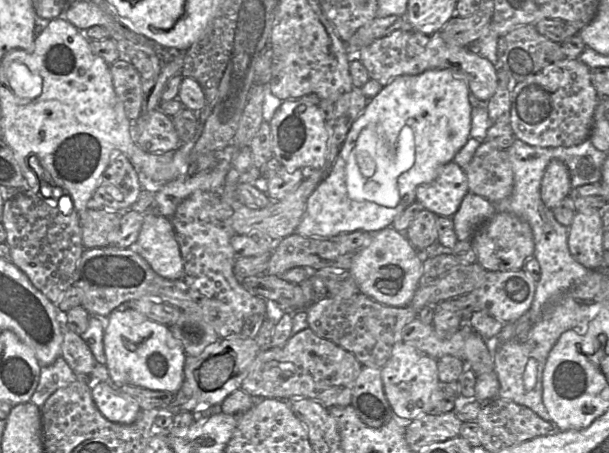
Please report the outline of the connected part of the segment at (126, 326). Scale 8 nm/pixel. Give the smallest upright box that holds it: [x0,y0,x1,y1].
[103,309,186,394]

